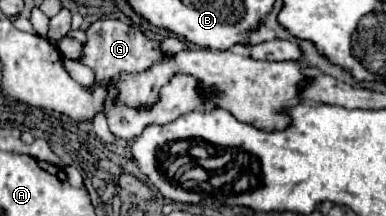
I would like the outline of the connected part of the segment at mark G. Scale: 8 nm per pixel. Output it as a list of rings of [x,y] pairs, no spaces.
[[[99,20],[89,26],[87,36],[89,36],[89,40],[83,48],[85,56],[81,58],[81,62],[95,70],[97,82],[105,82],[111,76],[117,76],[119,72],[141,72],[141,70],[149,68],[155,60],[165,56],[159,50],[159,44],[155,40],[145,38],[137,28],[127,26],[119,20]]]

